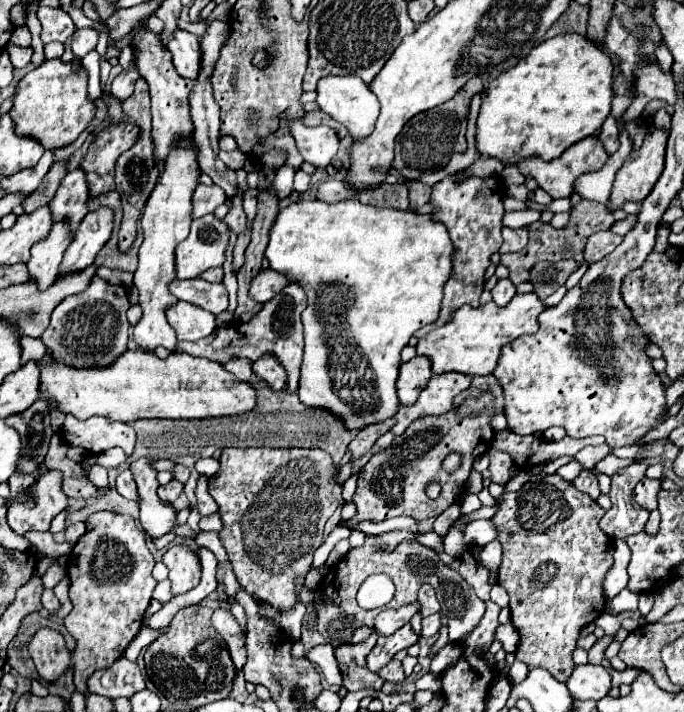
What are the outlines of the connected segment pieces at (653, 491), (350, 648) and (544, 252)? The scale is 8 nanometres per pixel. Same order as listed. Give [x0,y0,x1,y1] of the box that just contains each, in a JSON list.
[[635,477,661,511],[335,633,377,673],[501,199,615,285]]

